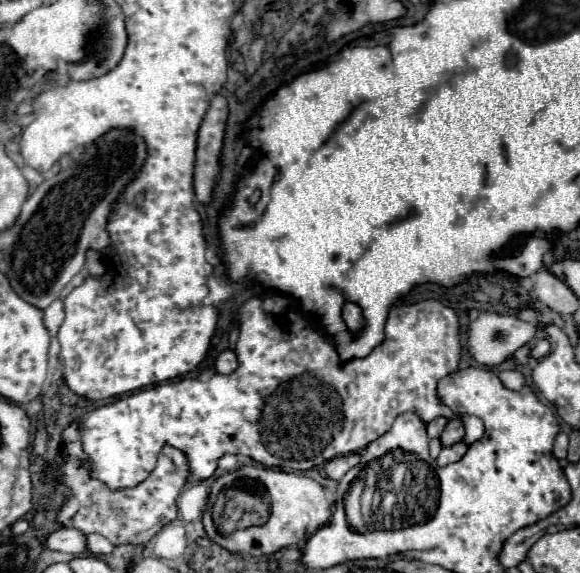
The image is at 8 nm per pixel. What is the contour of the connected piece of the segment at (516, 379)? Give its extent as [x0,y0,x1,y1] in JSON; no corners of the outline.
[497,369,525,389]

